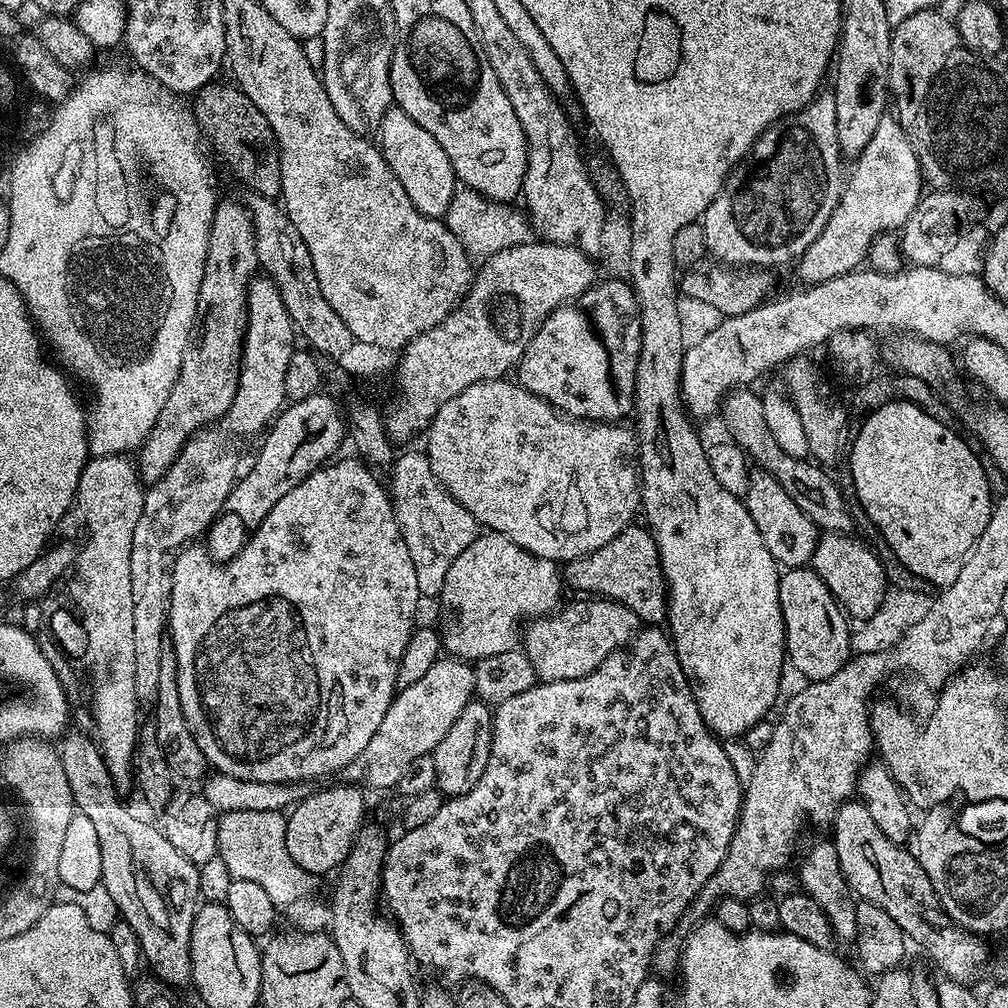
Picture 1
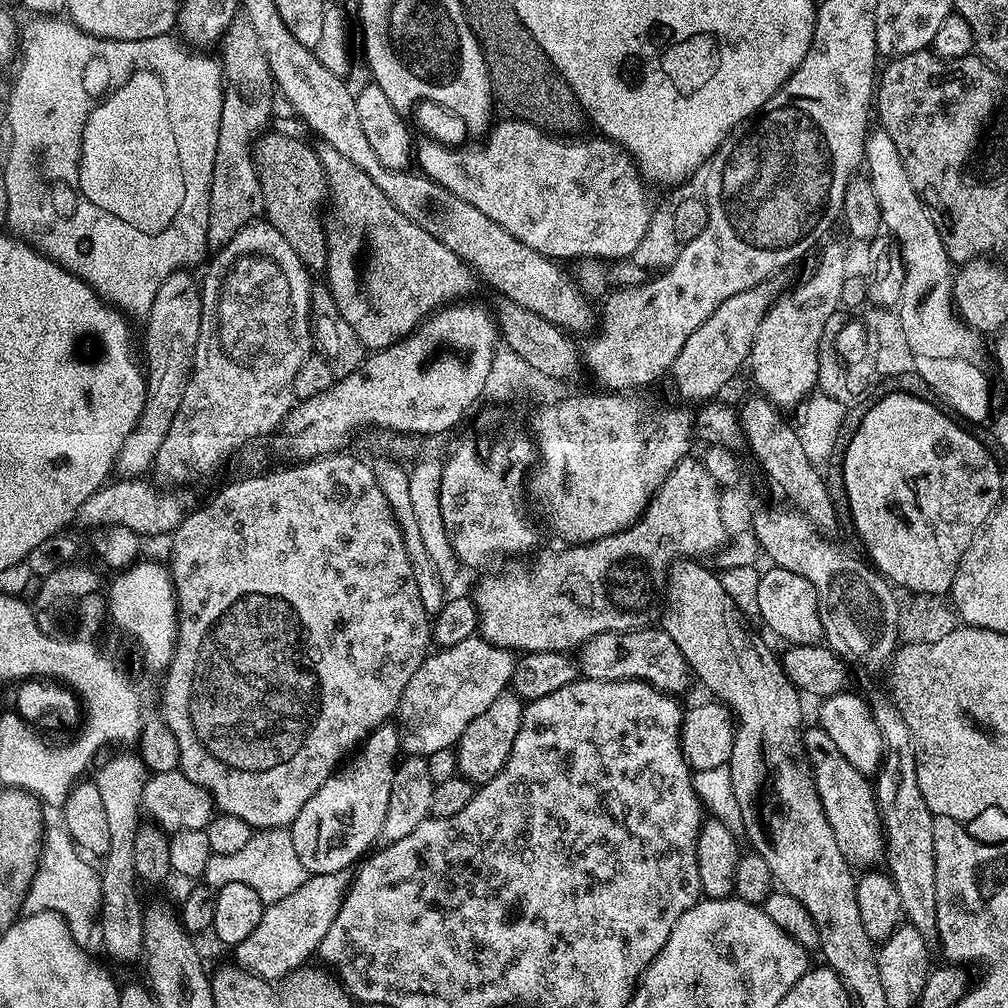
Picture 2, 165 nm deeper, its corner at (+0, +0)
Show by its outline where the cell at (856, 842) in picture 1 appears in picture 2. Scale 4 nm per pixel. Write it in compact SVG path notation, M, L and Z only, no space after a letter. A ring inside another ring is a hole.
M818 726L805 727L802 739L804 752L812 763L814 786L818 790L826 822L830 822L830 830L833 831L837 846L845 857L852 858L859 844L879 845L882 840L880 814L876 810L876 793L869 779L850 767L840 751L833 748L830 736Z

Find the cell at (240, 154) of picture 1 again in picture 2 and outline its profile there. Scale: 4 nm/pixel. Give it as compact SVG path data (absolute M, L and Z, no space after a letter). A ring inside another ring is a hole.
M268 130L252 145L252 157L262 190L263 215L268 223L290 242L290 250L298 254L309 273L323 273L328 263L326 224L320 221L320 207L329 199L328 179L317 151L284 132Z

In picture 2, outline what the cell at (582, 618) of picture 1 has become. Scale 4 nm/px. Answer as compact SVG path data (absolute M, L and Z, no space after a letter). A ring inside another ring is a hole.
M659 626L638 628L634 632L607 632L590 638L578 649L578 672L585 680L645 680L647 684L669 694L680 694L690 681L688 663L682 658L682 650L674 646L670 636Z

